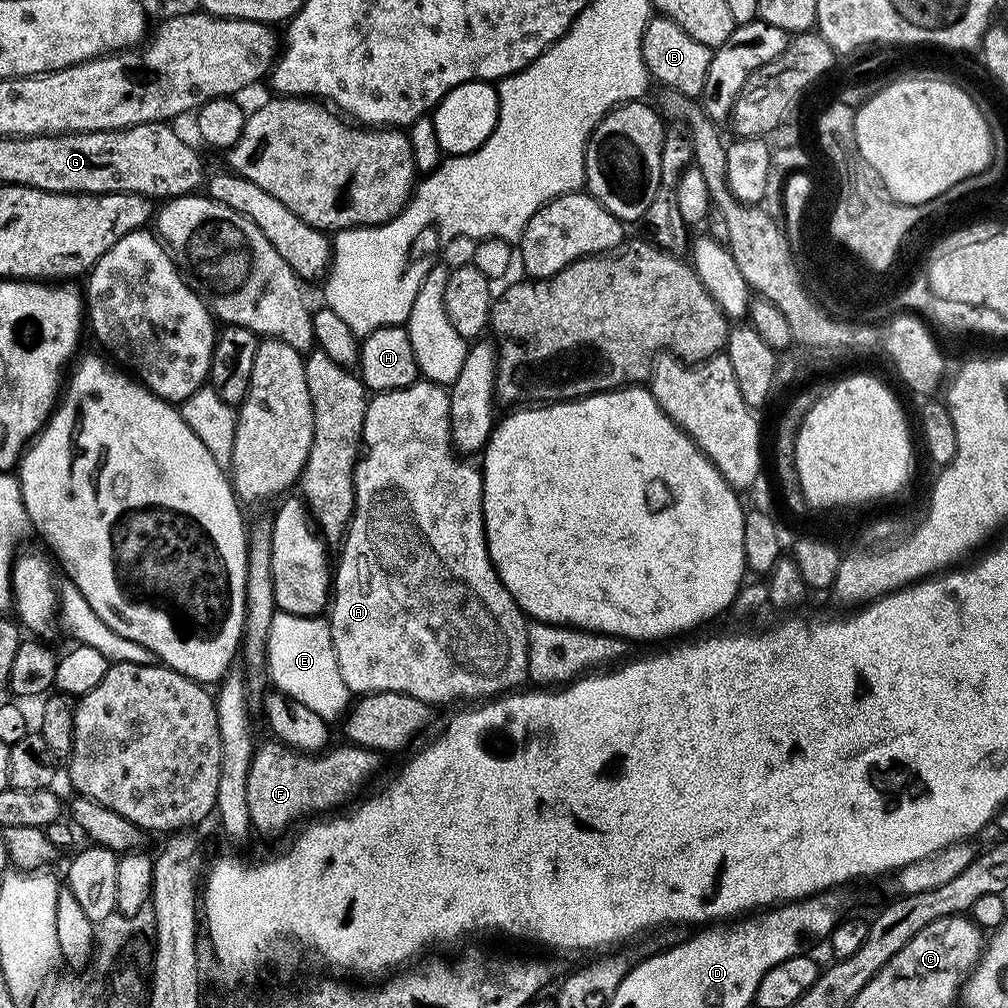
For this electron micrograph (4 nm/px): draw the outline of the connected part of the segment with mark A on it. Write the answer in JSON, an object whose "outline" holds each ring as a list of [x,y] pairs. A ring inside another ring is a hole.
{"outline":[[[423,378],[402,390],[377,392],[369,399],[362,451],[356,461],[354,490],[356,491],[356,509],[352,511],[352,521],[339,545],[340,561],[334,564],[334,587],[330,592],[330,631],[332,645],[349,693],[367,694],[370,692],[401,692],[410,694],[419,700],[425,700],[429,706],[444,704],[447,700],[460,702],[483,702],[489,698],[503,696],[521,687],[528,680],[526,662],[526,634],[529,621],[524,612],[514,602],[510,590],[498,578],[496,568],[488,553],[486,530],[484,529],[484,474],[479,467],[471,464],[471,459],[457,453],[452,446],[452,423],[450,422],[449,389],[442,384],[433,384]]]}

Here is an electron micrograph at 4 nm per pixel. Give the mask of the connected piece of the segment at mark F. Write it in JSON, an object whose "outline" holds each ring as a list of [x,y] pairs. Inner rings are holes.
{"outline":[[[268,738],[261,748],[259,745],[252,753],[250,774],[246,778],[246,806],[250,806],[253,829],[264,836],[276,836],[279,832],[286,831],[295,820],[303,821],[313,814],[332,814],[351,805],[361,795],[359,792],[371,782],[372,775],[379,770],[382,756],[371,748],[359,748],[358,745],[347,742],[341,745],[341,748],[332,746],[315,754],[299,752],[289,744],[281,744],[275,738]]]}

